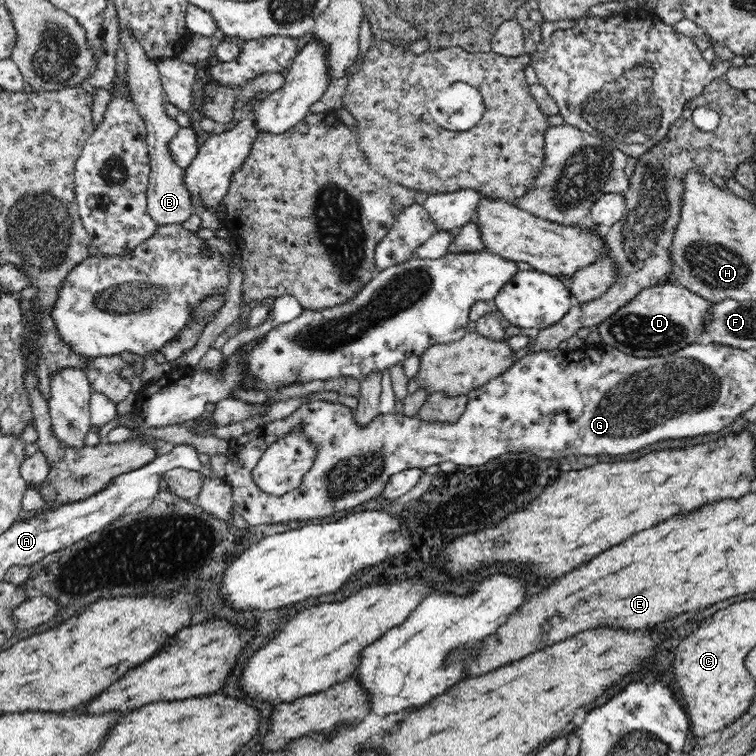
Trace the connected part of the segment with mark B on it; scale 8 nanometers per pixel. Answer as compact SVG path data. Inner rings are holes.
M130 30L120 31L119 44L128 52L127 80L133 101L138 107L140 116L147 128L146 142L151 162L151 174L149 175L149 187L147 188L147 209L156 224L182 224L188 220L194 212L190 201L190 192L185 183L185 170L177 166L172 160L169 151L169 142L178 134L179 126L175 119L167 114L162 101L163 84L156 66L156 62L148 59L142 47L131 36Z

